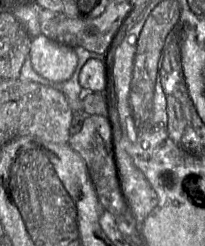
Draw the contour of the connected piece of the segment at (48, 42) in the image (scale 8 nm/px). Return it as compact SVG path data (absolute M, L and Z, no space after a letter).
M43 34L31 39L28 57L34 71L53 82L70 78L78 60L73 48L53 41Z

